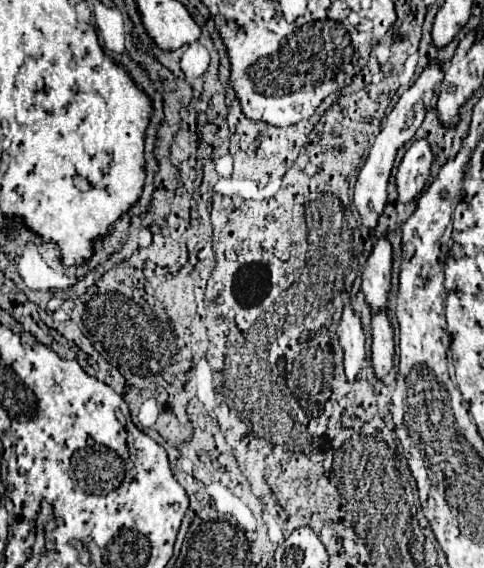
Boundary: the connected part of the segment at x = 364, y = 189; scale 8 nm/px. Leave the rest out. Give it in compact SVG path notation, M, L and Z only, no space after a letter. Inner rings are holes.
M440 62L428 64L424 68L424 72L416 78L416 82L412 84L412 88L408 88L400 96L398 104L386 116L386 122L382 126L382 132L376 136L376 142L374 142L370 154L368 154L366 164L360 170L360 176L358 176L356 188L354 188L354 206L358 208L360 218L362 218L362 222L364 222L364 226L368 230L374 230L374 226L376 226L376 222L378 222L384 206L386 206L386 184L388 184L388 178L390 178L390 170L392 170L392 164L394 164L394 156L396 156L398 148L404 146L408 140L412 140L412 136L420 128L420 124L424 120L424 114L426 114L426 102L434 96L434 90L442 82L442 78L444 78L442 64Z

